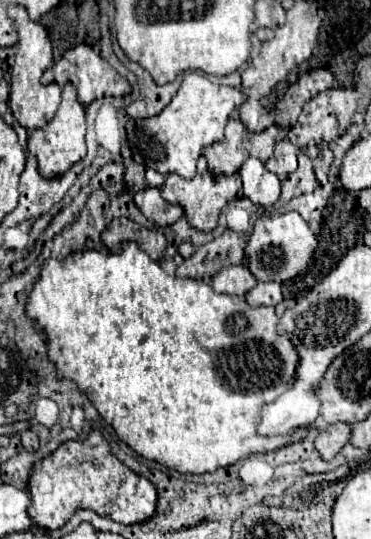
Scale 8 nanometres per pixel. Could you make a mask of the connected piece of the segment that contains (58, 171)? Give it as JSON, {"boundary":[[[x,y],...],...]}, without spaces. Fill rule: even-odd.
{"boundary":[[[73,84],[63,86],[61,104],[59,104],[59,110],[55,112],[55,118],[47,126],[33,130],[29,134],[27,148],[37,158],[39,174],[43,178],[63,176],[63,172],[67,172],[67,168],[71,168],[75,162],[79,162],[85,156],[85,152],[87,152],[85,150],[85,108],[83,108],[83,104],[79,104],[77,90],[73,88]]]}

